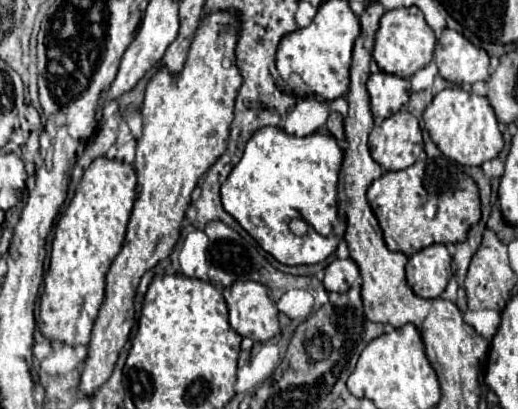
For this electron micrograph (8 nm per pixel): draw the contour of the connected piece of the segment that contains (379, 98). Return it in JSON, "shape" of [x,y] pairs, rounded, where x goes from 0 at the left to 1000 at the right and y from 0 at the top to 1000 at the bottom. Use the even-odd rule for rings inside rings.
{"shape":[[[728,174],[712,183],[708,222],[716,232],[716,276],[743,291],[755,276],[766,276],[786,252],[793,208],[786,193]]]}

